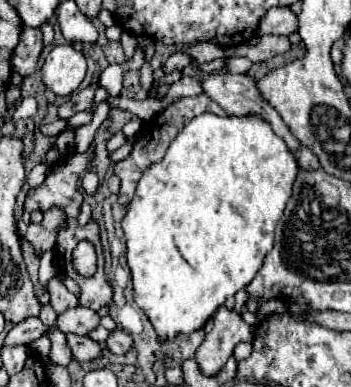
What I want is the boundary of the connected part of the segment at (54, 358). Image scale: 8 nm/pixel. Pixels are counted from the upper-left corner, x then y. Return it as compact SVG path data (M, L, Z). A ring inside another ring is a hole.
M51 331L47 335L51 339L51 353L47 363L51 365L69 365L71 363L71 351L65 343L65 335L59 335L59 331Z

